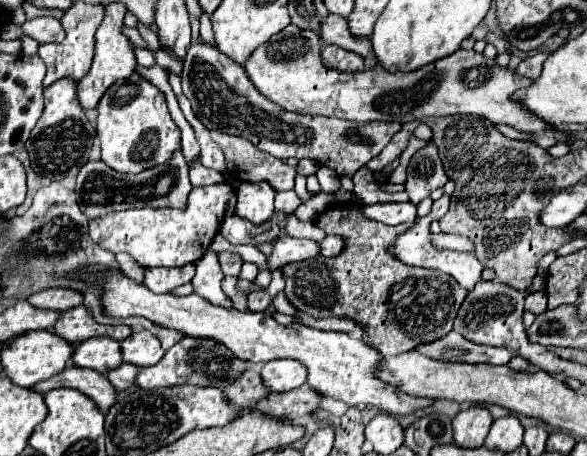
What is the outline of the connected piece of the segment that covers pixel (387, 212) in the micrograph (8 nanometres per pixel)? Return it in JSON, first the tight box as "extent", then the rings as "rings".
{"extent":[363,201,417,225],"rings":[[[407,201],[407,203],[375,203],[375,205],[365,205],[363,213],[365,213],[365,217],[381,221],[385,225],[399,225],[399,223],[417,219],[417,205],[411,201]]]}

